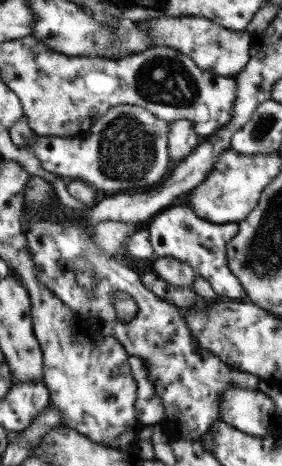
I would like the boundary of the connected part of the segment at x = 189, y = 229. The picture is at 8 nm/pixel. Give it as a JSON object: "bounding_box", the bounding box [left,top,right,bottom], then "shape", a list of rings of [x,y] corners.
{"bounding_box":[147,202,246,301],"shape":[[[178,202],[152,217],[147,225],[149,243],[156,257],[171,257],[189,265],[196,275],[208,281],[217,296],[245,301],[246,295],[241,283],[228,269],[225,245],[236,236],[238,225],[226,223],[215,225],[198,217],[190,207]]]}

